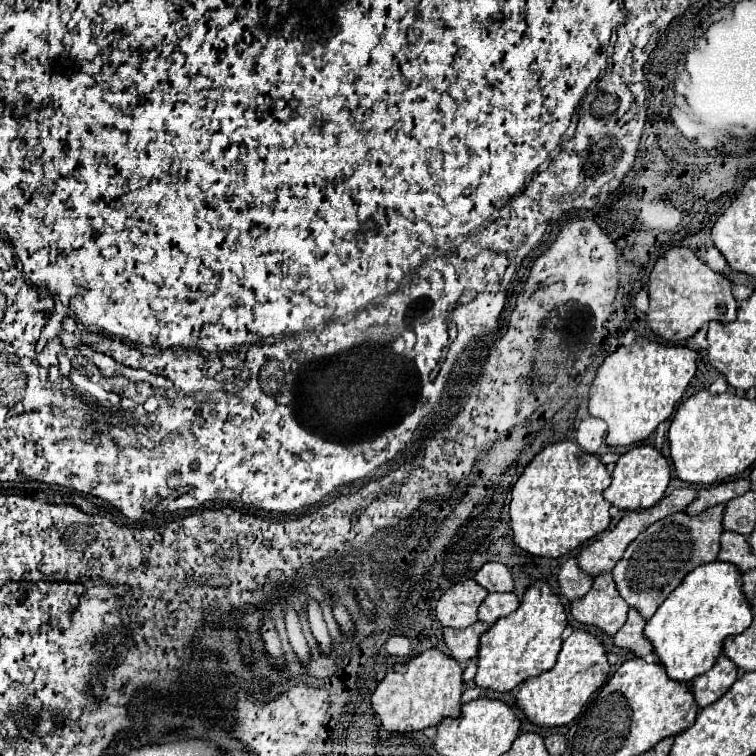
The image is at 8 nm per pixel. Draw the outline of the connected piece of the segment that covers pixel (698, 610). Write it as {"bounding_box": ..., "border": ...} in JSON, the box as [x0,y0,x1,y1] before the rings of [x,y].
{"bounding_box":[644,562,752,682],"border":[[[710,562],[694,572],[686,574],[680,586],[670,592],[666,602],[644,626],[644,638],[650,640],[658,662],[666,668],[670,680],[690,682],[700,674],[706,674],[716,658],[722,654],[722,642],[726,636],[744,632],[752,620],[752,610],[742,596],[742,576],[732,564]]]}

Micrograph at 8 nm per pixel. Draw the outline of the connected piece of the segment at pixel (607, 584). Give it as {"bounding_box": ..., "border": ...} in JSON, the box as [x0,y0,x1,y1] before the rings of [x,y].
{"bounding_box":[570,574,630,636],"border":[[[612,574],[598,576],[590,592],[584,598],[570,604],[570,612],[578,622],[594,626],[608,636],[614,636],[618,628],[624,626],[628,610],[630,608],[626,608],[626,602],[618,596],[614,588]]]}

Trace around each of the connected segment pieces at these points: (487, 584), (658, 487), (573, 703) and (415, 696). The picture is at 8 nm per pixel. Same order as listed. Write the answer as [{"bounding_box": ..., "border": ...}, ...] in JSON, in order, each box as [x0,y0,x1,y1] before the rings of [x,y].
[{"bounding_box":[474,562,514,592],"border":[[[488,562],[488,564],[484,564],[476,572],[474,580],[480,586],[484,586],[488,592],[512,592],[512,588],[514,588],[510,570],[504,564],[500,564],[500,562]]]},{"bounding_box":[604,444,670,510],"border":[[[650,444],[636,446],[622,454],[612,470],[612,484],[604,492],[604,498],[616,506],[618,510],[642,510],[654,506],[658,500],[662,500],[666,488],[670,482],[670,466],[666,458]]]},{"bounding_box":[516,630,610,728],"border":[[[574,630],[562,644],[558,662],[544,676],[522,682],[516,694],[516,706],[526,718],[540,728],[556,728],[570,724],[588,702],[588,698],[608,680],[610,664],[606,660],[604,646],[586,630]]]},{"bounding_box":[372,650,464,732],"border":[[[426,650],[420,656],[408,660],[406,666],[392,666],[392,672],[386,674],[372,694],[372,708],[386,730],[416,732],[436,726],[442,718],[458,718],[462,686],[464,682],[460,664],[440,650]]]}]

